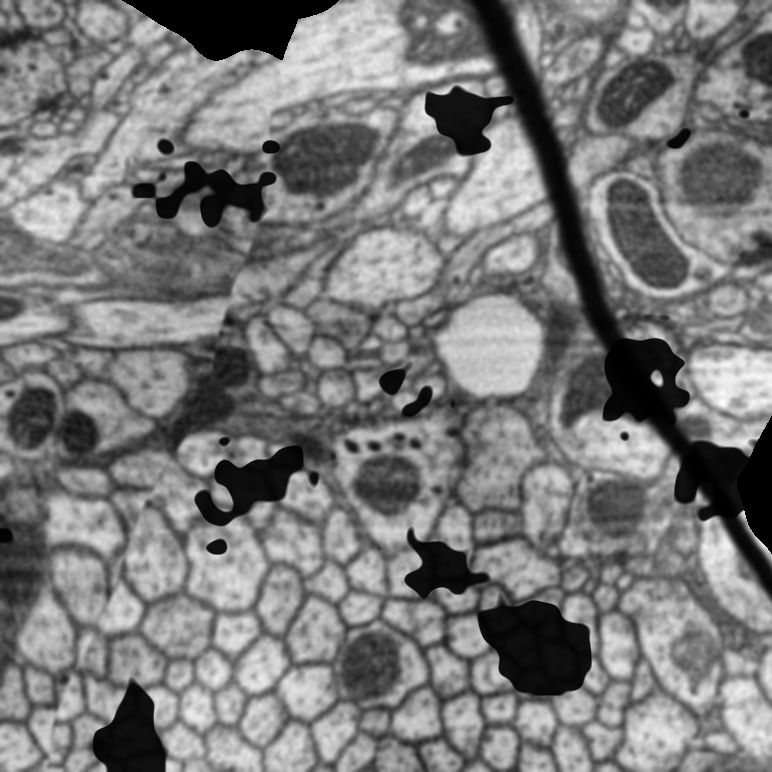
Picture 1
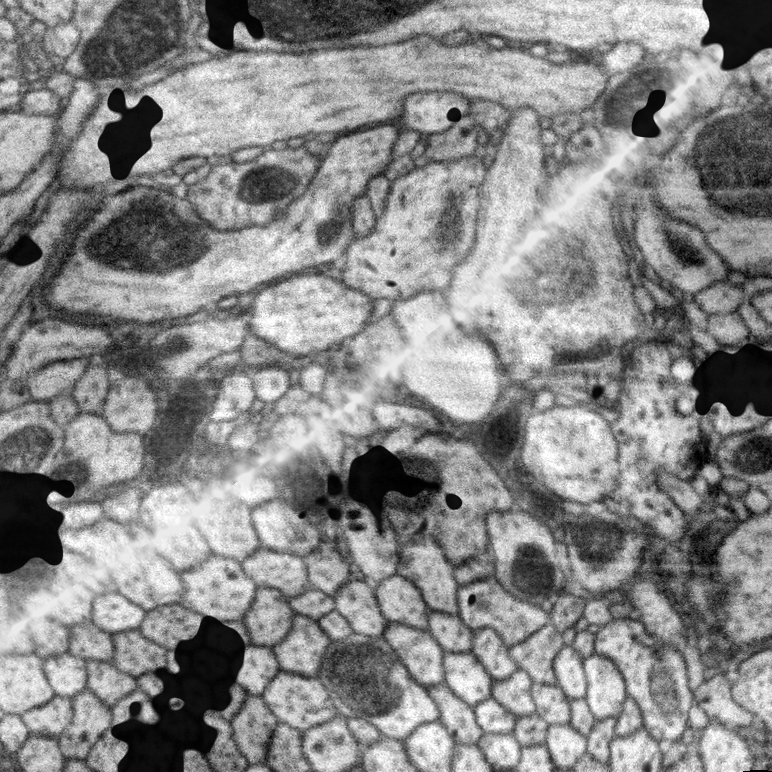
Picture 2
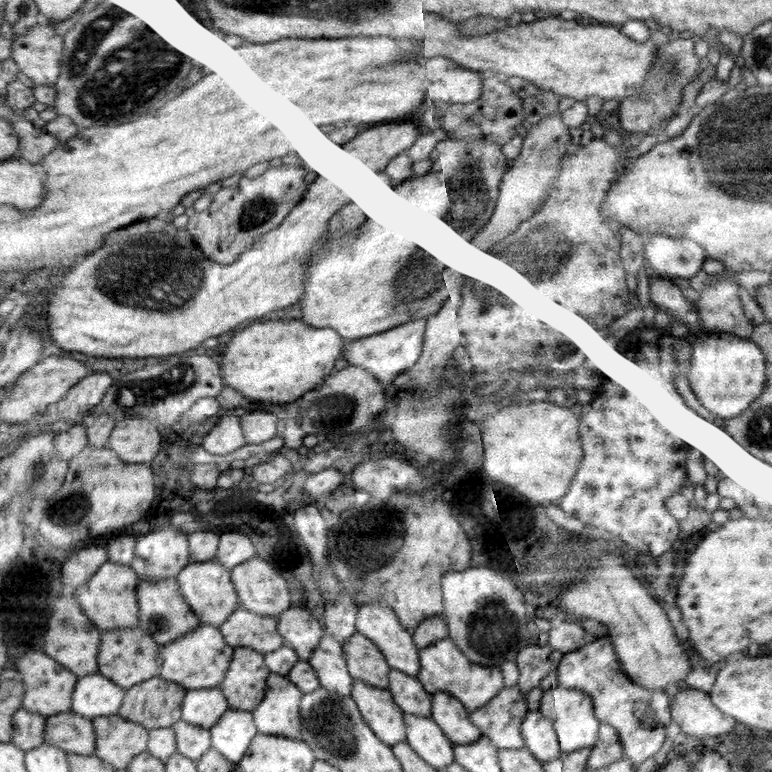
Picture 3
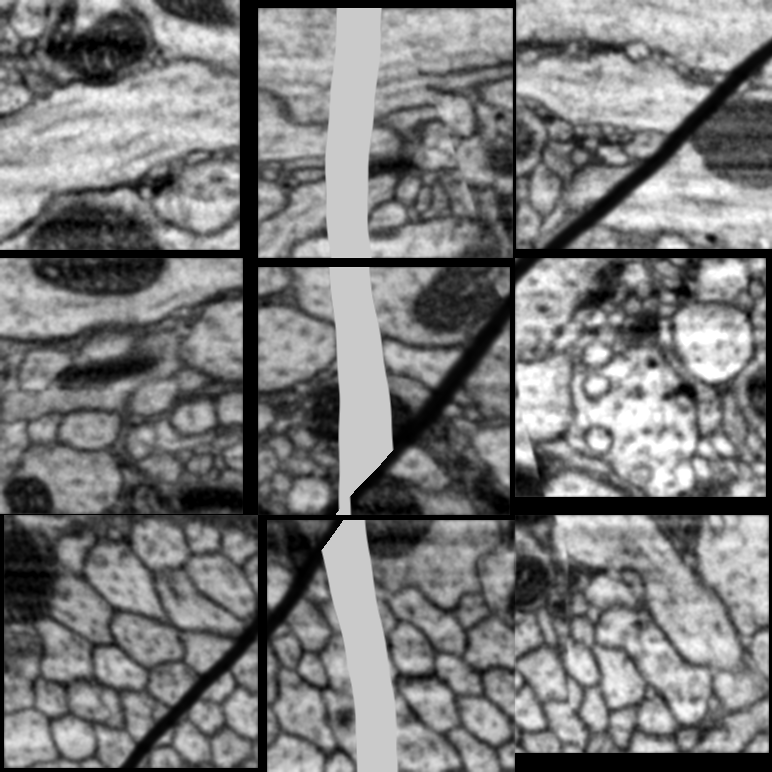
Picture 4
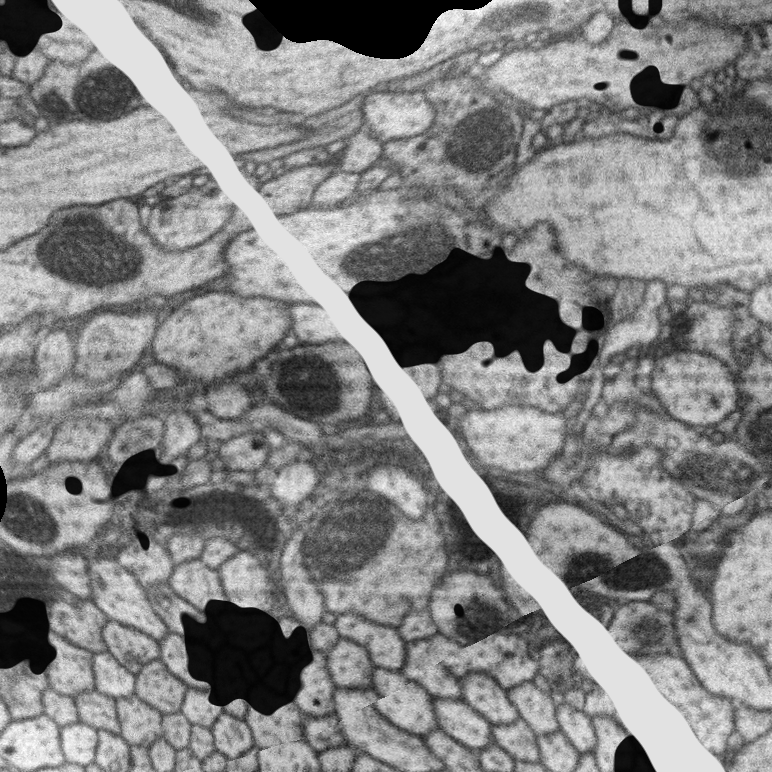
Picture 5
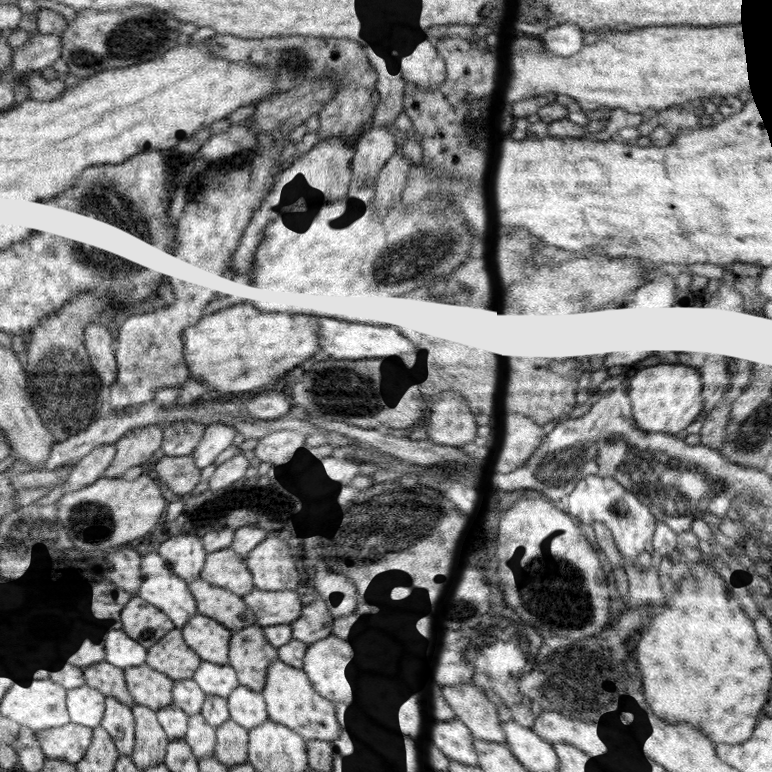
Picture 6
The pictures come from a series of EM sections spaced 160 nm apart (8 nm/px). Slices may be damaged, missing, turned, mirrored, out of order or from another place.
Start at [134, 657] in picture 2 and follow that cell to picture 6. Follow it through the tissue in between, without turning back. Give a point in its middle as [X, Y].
[147, 686]

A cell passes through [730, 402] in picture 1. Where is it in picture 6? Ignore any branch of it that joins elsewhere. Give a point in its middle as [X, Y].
[666, 397]

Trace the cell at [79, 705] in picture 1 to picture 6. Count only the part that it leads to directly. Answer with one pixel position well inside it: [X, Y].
[86, 706]

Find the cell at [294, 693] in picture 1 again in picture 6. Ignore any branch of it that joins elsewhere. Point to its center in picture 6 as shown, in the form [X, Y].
[276, 751]

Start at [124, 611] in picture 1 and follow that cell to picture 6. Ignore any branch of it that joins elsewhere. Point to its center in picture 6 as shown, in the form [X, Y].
[122, 650]

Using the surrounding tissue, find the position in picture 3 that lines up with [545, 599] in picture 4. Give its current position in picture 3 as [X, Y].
[508, 656]

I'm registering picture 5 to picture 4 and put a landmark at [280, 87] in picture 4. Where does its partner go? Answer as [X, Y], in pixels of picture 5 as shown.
[296, 81]

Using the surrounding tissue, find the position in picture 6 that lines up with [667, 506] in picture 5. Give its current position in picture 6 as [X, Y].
[630, 523]

